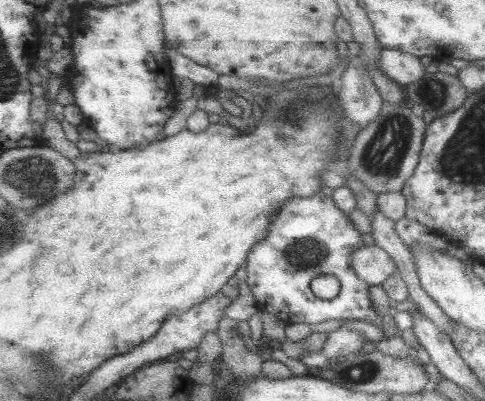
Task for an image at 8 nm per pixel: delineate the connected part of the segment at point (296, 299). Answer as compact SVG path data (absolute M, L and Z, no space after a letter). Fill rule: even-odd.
M320 191L311 197L289 198L277 211L271 214L269 231L266 238L257 242L247 258L248 275L246 282L253 290L260 311L272 312L288 323L303 322L316 324L326 320L360 320L370 322L382 330L382 320L379 312L370 300L370 283L358 277L352 269L351 256L355 250L364 246L362 234L356 230L356 225L332 198L330 191ZM320 274L332 274L341 280L341 293L332 300L324 300L314 294L311 287L312 279Z

